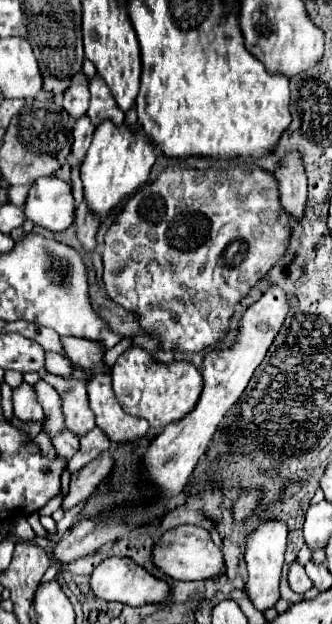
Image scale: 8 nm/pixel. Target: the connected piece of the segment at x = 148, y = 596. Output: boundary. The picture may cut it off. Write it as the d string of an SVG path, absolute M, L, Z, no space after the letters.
M108 557L104 559L90 575L90 589L94 591L96 597L104 601L118 601L130 607L140 607L146 603L160 603L160 605L170 605L172 601L172 591L170 585L162 579L156 579L150 575L144 567L136 565L128 557Z

